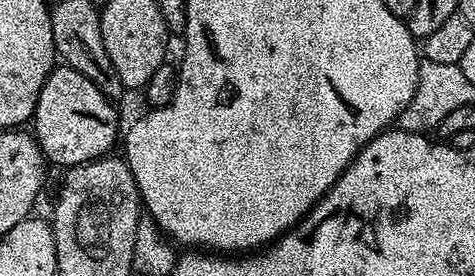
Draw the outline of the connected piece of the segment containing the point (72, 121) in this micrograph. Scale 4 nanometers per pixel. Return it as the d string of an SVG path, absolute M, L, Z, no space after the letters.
M58 65L50 72L48 81L44 81L44 89L40 89L32 134L47 160L59 163L62 169L101 159L115 150L114 142L120 139L118 111L114 107L117 106L88 77L76 73L76 69Z

